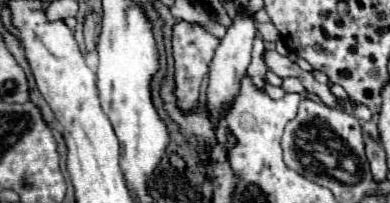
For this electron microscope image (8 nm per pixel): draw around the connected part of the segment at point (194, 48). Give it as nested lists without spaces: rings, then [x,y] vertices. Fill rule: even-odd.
[[[176,22],[172,26],[172,56],[174,56],[174,96],[178,102],[178,108],[188,114],[192,110],[198,108],[200,102],[200,86],[204,76],[208,74],[208,66],[212,62],[214,50],[218,48],[220,40],[210,34],[208,30],[204,30],[204,26],[198,24],[190,24],[190,22]]]

